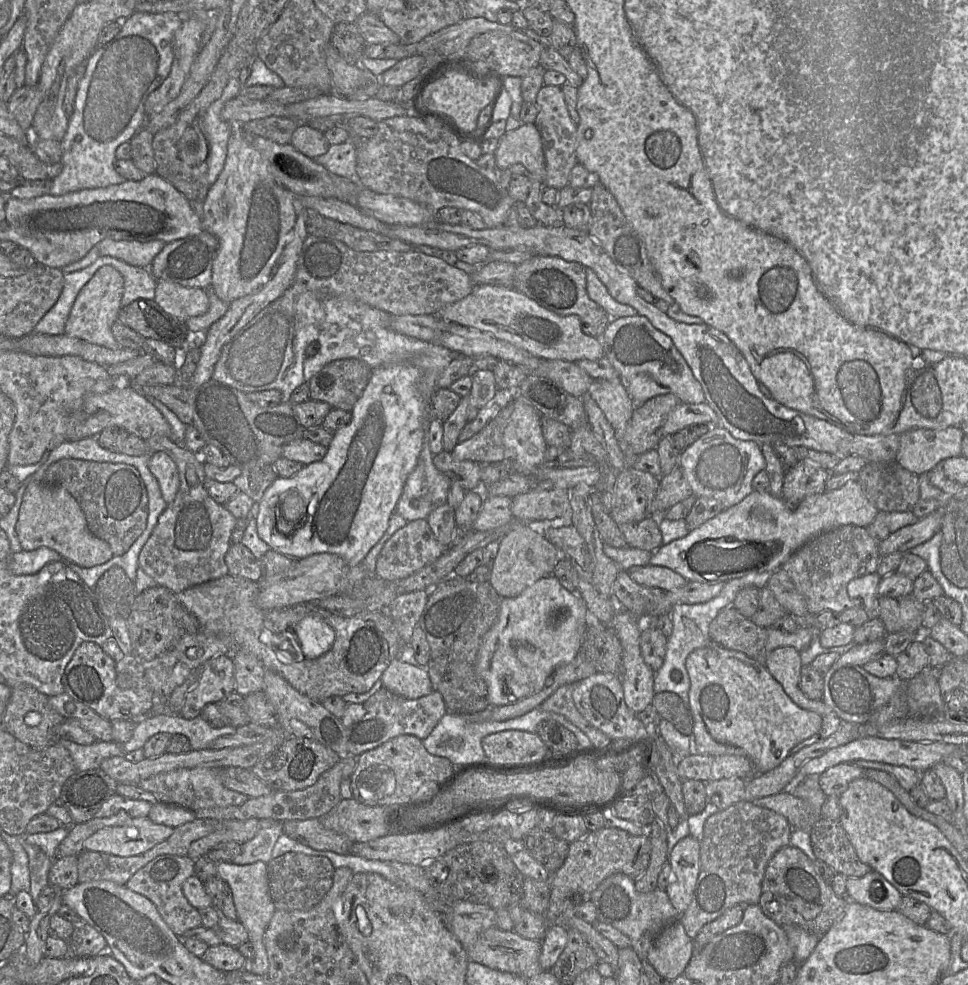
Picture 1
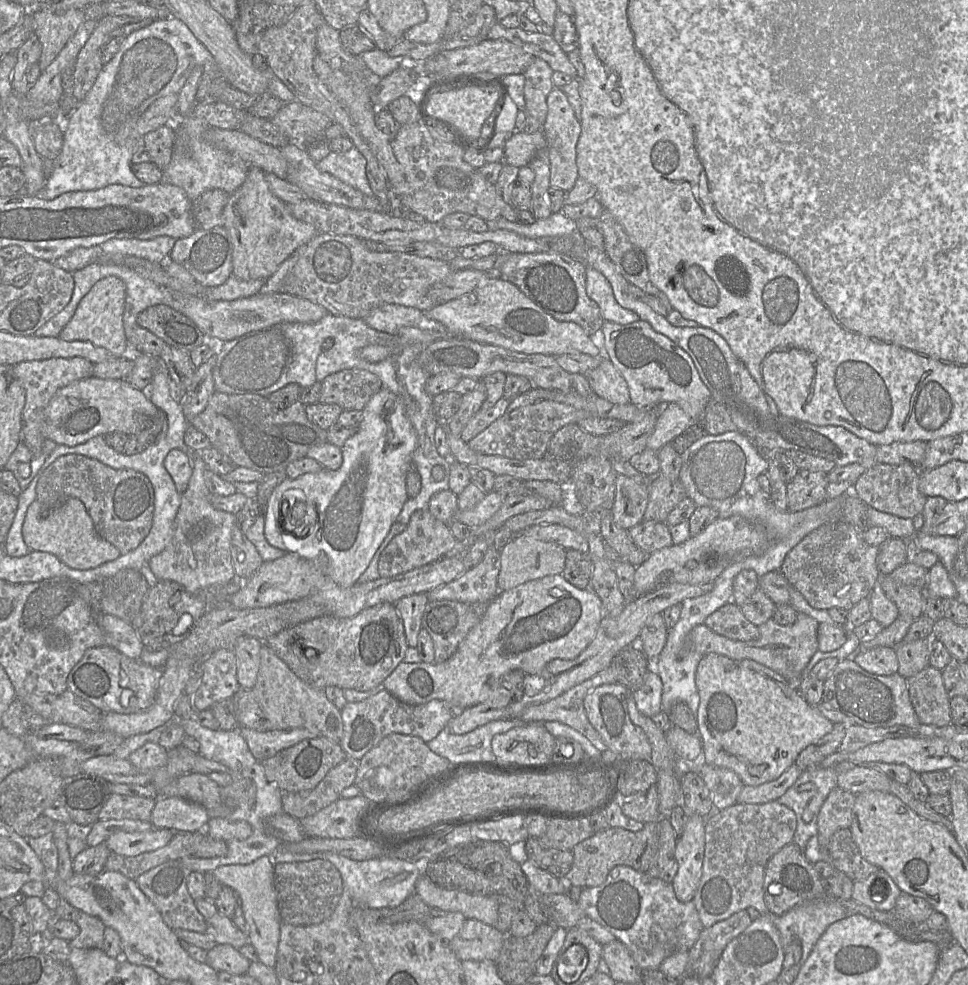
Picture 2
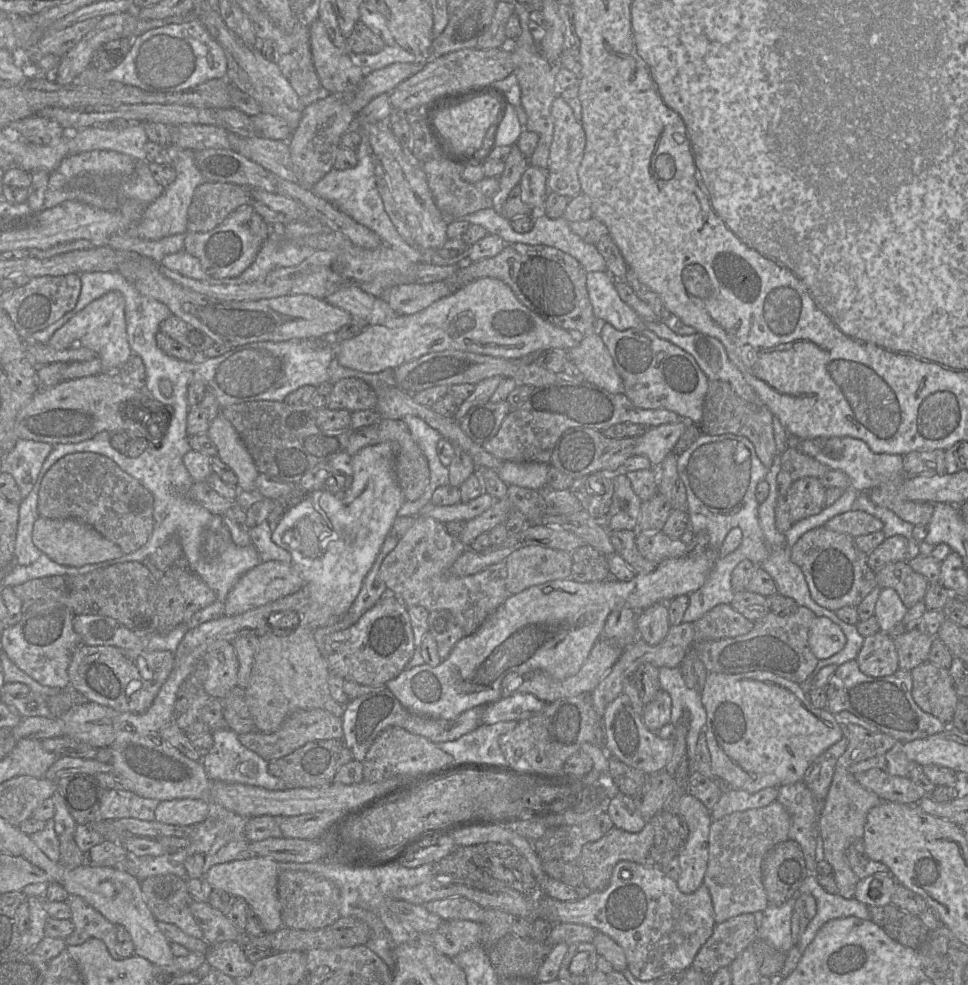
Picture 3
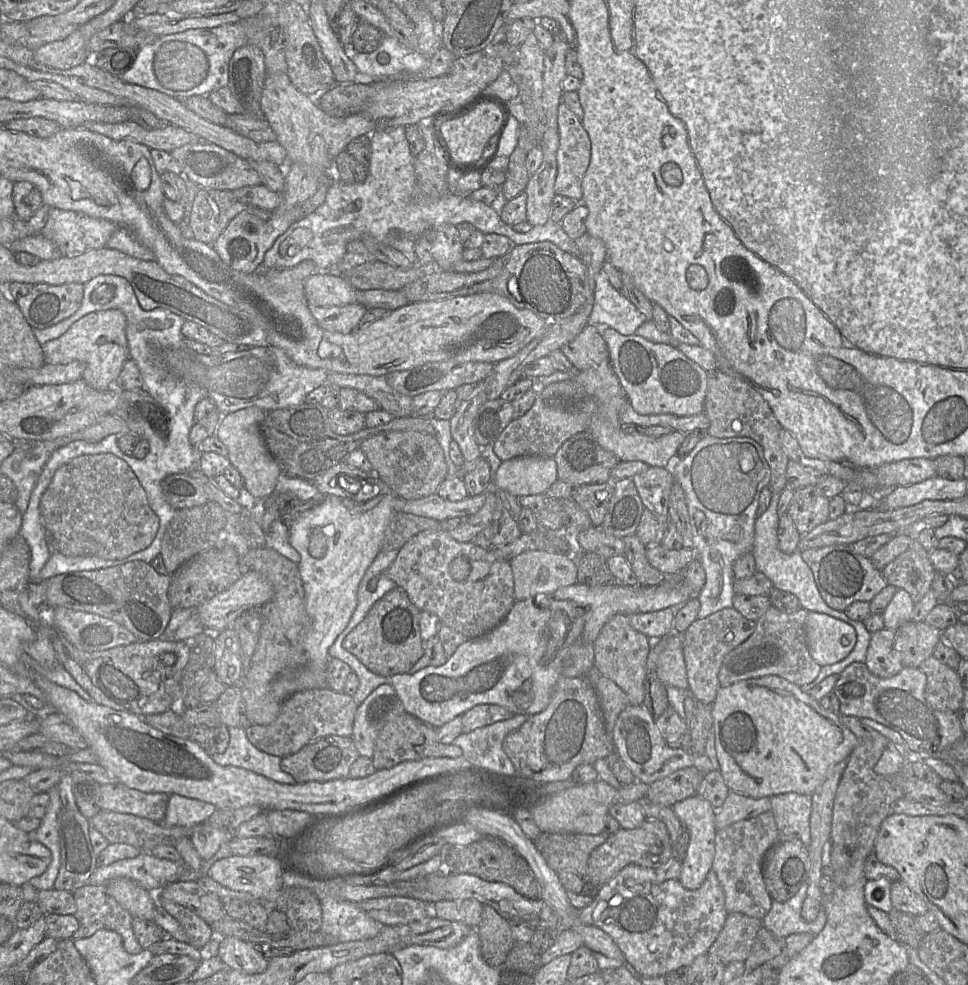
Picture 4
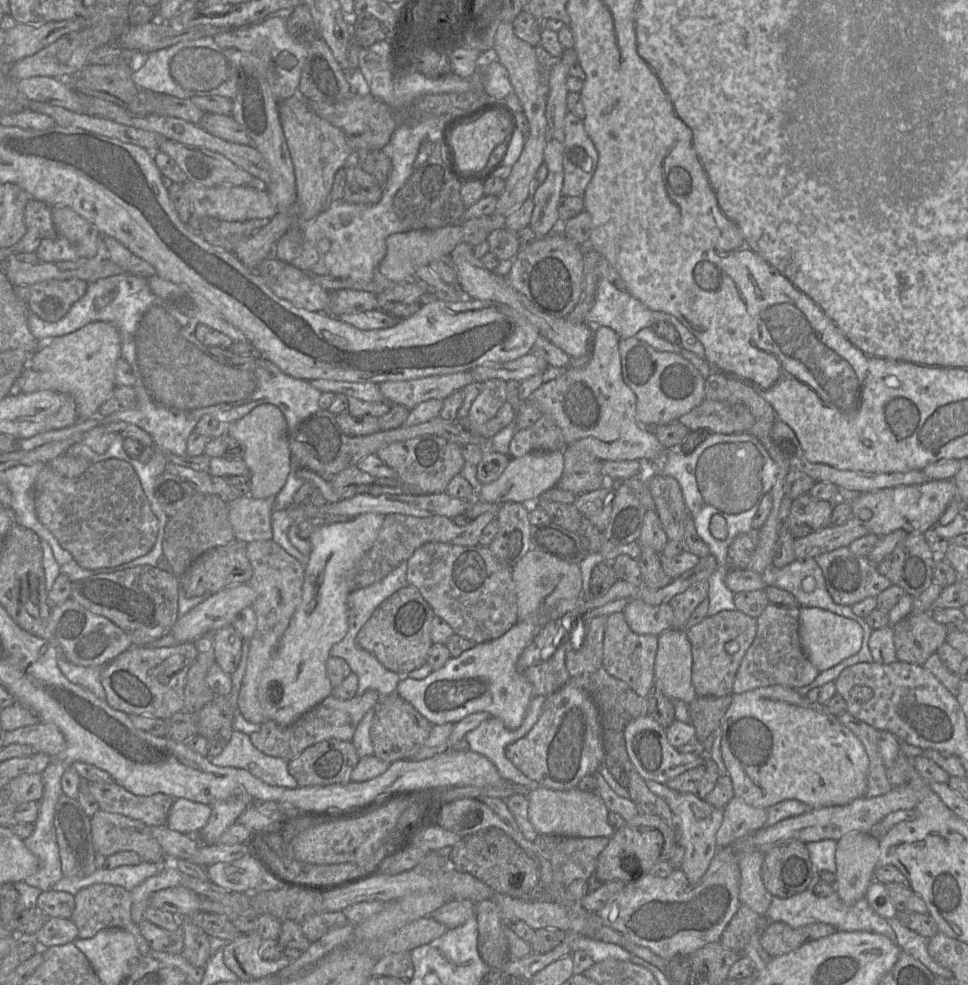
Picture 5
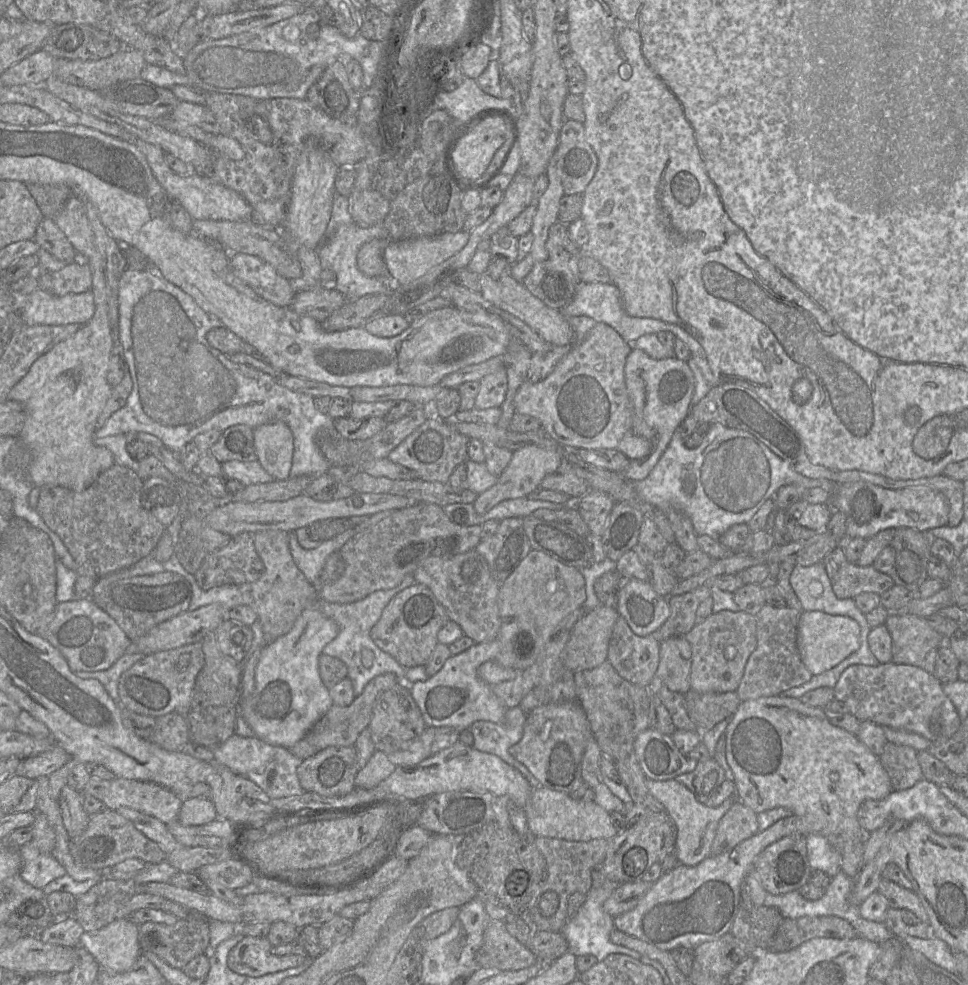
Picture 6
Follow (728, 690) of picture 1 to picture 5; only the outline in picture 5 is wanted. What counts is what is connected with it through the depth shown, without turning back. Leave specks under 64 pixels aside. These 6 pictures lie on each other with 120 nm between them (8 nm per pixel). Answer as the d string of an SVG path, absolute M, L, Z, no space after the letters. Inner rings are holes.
M772 685L750 690L741 694L731 695L732 701L721 719L721 754L732 780L733 790L736 797L741 798L752 807L767 809L784 800L798 800L809 808L823 808L829 806L846 805L853 800L863 797L867 789L867 778L869 769L869 758L859 738L842 725L838 717L832 715L824 704L811 703L806 697L801 697L796 690L782 686Z

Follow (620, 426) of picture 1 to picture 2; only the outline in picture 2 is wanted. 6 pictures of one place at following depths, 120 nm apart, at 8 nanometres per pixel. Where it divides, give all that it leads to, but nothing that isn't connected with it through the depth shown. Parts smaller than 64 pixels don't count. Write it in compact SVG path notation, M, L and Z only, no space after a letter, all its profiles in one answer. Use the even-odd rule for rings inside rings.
M607 357L600 358L598 366L584 376L597 396L613 404L630 402L626 381Z

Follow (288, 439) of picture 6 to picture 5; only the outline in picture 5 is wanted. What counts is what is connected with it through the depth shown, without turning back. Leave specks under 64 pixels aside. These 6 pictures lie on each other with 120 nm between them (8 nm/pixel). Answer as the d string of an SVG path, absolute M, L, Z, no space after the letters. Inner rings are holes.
M272 404L259 405L244 417L223 426L222 430L244 447L243 461L249 469L249 495L255 499L274 499L291 471L287 422L280 409Z

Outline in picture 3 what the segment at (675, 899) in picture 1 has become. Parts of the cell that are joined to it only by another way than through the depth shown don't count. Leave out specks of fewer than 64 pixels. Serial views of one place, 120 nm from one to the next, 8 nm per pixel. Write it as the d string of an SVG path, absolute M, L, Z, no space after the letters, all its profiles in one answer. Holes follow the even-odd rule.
M690 794L679 802L678 815L684 818L689 834L685 847L678 853L680 876L677 886L684 894L695 892L703 884L709 858L711 812Z

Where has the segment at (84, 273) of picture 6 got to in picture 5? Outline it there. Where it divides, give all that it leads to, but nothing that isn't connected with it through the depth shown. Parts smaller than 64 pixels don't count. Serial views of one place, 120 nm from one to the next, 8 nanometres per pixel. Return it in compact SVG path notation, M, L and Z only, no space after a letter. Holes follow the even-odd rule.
M79 278L35 283L30 286L31 294L26 303L27 307L40 319L56 322L86 293L88 284Z

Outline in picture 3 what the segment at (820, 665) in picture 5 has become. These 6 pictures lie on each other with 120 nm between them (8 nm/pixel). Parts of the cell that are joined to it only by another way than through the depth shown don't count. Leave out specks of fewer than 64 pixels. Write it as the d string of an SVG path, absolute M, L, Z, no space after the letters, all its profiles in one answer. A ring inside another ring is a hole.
M816 616L809 630L809 646L818 660L840 652L846 644L842 629L824 616Z

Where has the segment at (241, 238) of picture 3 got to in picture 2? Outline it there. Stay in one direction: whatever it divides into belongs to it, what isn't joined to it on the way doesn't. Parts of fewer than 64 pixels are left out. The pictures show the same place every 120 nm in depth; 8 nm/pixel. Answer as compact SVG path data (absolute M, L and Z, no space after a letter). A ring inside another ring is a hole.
M216 226L210 230L196 230L186 238L176 239L168 259L186 268L205 290L224 284L232 275L232 253L233 246L226 229Z

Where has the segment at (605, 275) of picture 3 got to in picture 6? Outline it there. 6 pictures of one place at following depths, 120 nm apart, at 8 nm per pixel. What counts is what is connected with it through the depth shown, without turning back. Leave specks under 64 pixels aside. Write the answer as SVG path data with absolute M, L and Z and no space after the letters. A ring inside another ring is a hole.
M584 283L577 286L573 300L561 310L566 317L587 316L597 323L605 323L612 327L625 342L632 344L639 337L646 334L656 334L660 331L668 331L668 322L654 318L640 318L628 315L622 305L621 294L613 283Z

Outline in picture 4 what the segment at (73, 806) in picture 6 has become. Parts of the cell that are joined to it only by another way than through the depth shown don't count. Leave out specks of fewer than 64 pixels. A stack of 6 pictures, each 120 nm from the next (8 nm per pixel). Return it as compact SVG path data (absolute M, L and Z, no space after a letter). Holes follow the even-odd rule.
M78 810L59 813L60 866L53 889L73 893L96 870L96 856L88 835L89 821Z

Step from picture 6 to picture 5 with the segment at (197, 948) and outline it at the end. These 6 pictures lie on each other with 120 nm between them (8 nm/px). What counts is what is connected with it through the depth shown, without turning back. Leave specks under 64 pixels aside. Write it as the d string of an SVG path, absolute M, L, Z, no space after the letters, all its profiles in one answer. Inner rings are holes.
M143 919L139 924L139 930L151 949L173 955L181 954L184 932L180 926L175 931L169 931Z

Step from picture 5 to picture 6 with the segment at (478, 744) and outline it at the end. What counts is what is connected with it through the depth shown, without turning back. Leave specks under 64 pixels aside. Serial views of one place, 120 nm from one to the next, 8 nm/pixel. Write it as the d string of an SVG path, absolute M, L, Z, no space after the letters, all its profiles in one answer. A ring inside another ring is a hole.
M518 705L507 709L503 723L496 724L491 721L479 720L474 722L468 730L474 737L473 747L476 750L498 756L516 768L533 788L544 787L522 763L509 753L509 748L518 743L523 736L527 716L528 714ZM483 728L490 730L488 736L482 735Z

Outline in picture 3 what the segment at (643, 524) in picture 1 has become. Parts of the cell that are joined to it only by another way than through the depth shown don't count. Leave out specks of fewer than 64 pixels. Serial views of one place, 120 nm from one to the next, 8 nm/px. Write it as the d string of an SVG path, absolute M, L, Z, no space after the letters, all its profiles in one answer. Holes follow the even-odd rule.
M662 530L637 533L636 545L644 558L655 564L687 554L687 545L683 541L670 538Z

